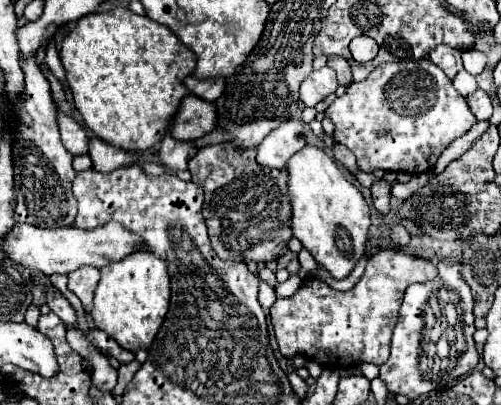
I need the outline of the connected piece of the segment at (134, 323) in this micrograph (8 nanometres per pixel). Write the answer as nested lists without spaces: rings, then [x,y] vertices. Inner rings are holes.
[[[135,251],[121,261],[101,267],[99,271],[101,279],[97,283],[91,309],[95,327],[111,335],[127,351],[149,349],[169,307],[167,265],[147,251]]]

